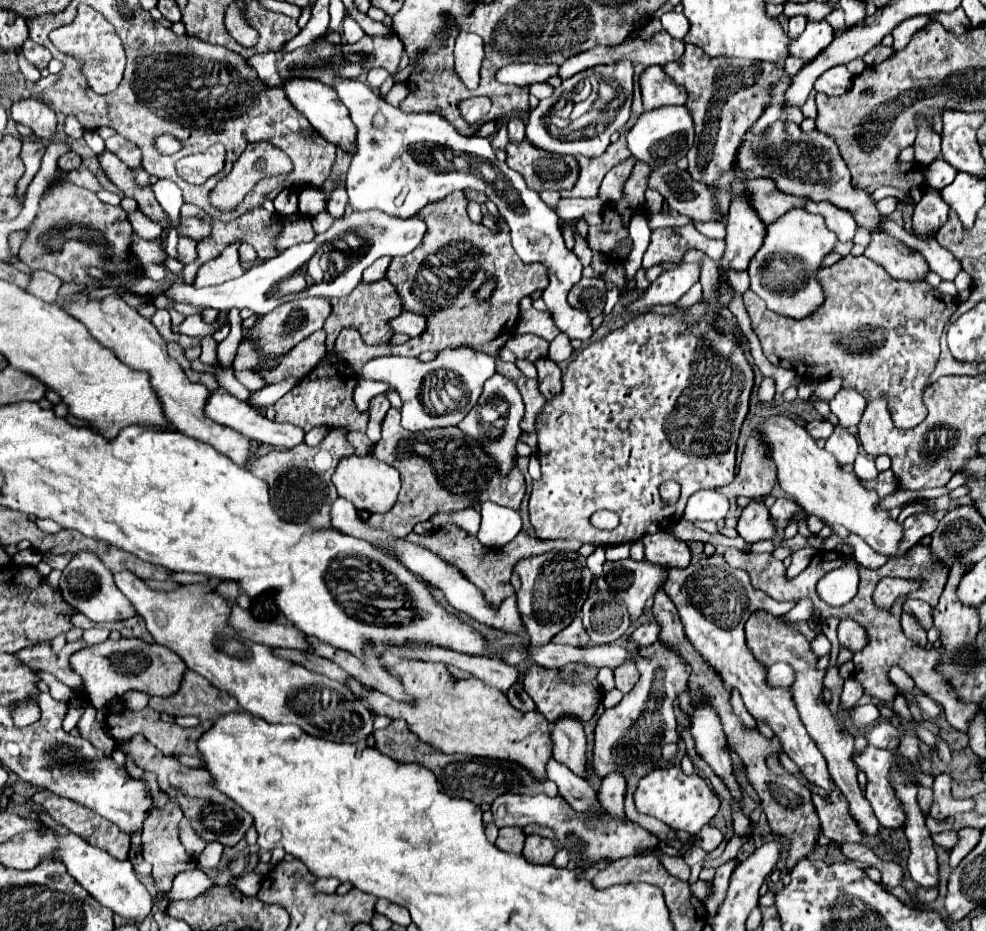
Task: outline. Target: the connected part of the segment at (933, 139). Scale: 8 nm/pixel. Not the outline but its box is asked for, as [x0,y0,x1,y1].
[913,117,941,167]

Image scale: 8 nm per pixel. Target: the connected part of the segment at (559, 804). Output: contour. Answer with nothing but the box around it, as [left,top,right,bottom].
[491,773,659,873]

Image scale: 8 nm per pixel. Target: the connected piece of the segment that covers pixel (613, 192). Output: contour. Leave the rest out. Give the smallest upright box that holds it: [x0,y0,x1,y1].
[599,159,635,203]

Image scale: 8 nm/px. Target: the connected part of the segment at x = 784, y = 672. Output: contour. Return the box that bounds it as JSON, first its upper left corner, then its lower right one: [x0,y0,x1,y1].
[767,663,793,687]

